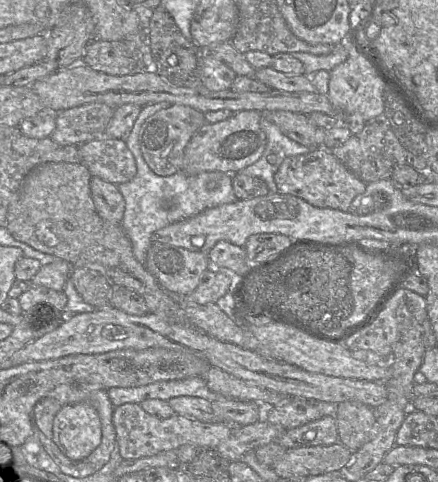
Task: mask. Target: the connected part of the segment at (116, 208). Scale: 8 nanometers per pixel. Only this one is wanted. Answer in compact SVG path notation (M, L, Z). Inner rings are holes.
M92 176L90 191L98 215L112 224L121 224L125 212L125 200L116 184Z

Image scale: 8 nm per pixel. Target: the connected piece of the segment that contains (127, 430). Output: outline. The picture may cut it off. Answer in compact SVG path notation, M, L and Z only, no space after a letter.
M126 403L117 406L113 413L116 440L123 459L139 459L157 455L161 452L176 450L190 444L203 448L216 448L231 434L231 425L224 422L206 423L174 413L166 419L147 413L139 404Z

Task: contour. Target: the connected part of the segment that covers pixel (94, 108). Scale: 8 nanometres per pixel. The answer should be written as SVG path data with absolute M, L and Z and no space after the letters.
M89 103L60 111L55 114L55 129L51 138L60 145L75 146L102 139L114 111L102 103Z

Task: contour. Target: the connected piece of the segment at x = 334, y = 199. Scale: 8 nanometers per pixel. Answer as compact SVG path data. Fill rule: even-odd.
M311 148L306 154L286 157L274 179L278 193L299 197L315 207L341 211L348 211L353 199L367 186L325 148Z

